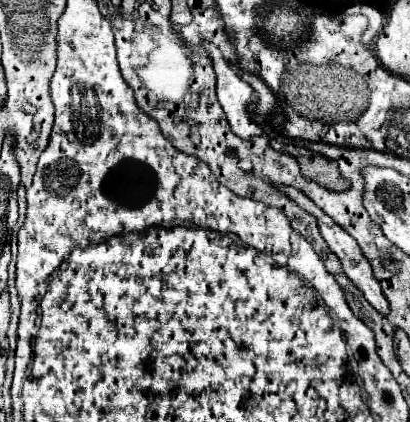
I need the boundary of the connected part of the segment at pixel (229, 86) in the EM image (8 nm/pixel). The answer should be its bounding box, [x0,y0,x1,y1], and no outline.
[204,42,262,140]

